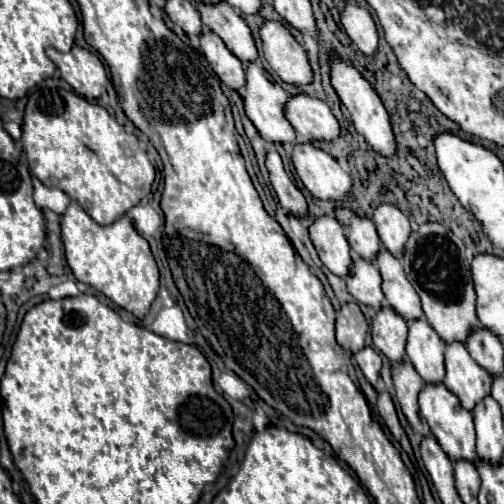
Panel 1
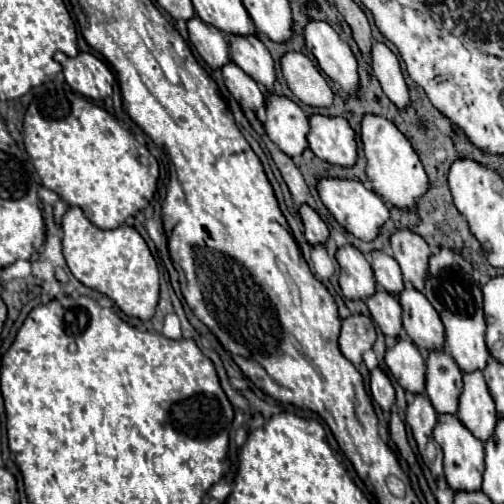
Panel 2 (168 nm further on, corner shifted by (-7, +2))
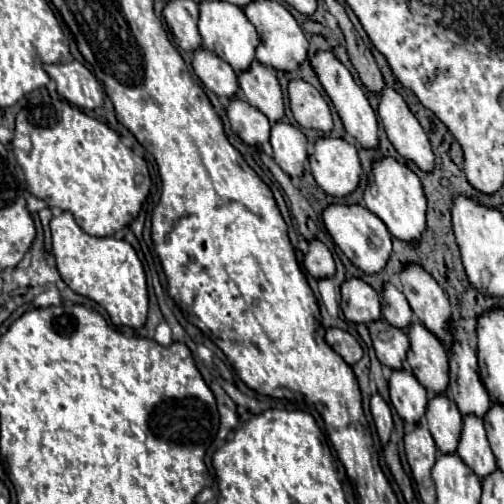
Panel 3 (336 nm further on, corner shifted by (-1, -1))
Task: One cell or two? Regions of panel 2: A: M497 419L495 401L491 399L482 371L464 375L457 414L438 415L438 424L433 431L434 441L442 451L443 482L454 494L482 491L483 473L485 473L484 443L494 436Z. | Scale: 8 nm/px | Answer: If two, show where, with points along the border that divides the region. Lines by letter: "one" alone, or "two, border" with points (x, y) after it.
A: two, border (456, 414), (462, 425), (483, 443)

